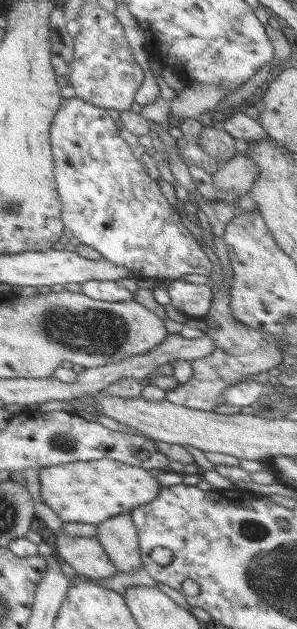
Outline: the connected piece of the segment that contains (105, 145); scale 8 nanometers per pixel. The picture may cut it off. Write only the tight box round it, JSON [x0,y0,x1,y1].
[48,96,212,282]

